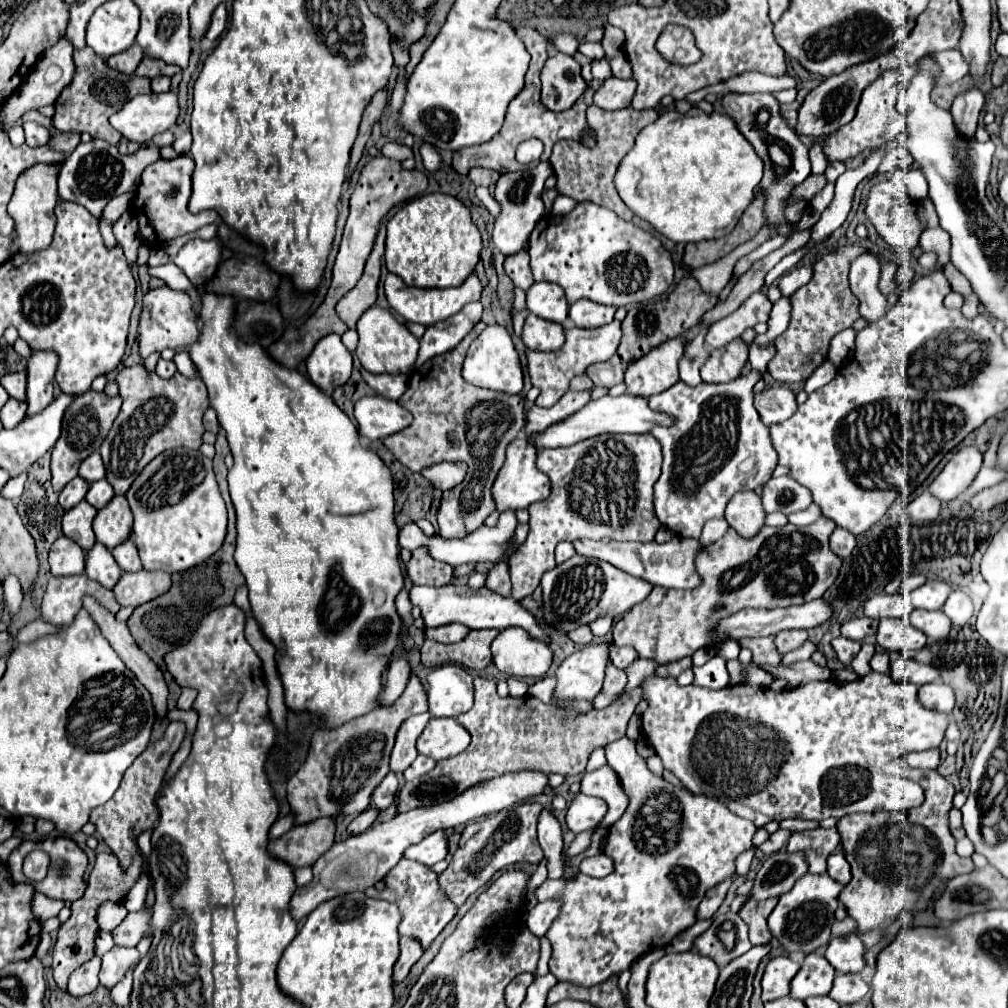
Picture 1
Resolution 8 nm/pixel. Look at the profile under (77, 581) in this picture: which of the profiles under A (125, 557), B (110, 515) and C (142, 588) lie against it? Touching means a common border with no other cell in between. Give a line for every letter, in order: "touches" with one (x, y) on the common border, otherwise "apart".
A: apart
B: apart
C: touches (116, 598)

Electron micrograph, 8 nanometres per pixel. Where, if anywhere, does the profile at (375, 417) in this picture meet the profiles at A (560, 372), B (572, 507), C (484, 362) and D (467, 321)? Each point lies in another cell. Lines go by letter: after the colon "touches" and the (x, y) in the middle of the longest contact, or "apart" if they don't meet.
A: apart
B: apart
C: apart
D: apart

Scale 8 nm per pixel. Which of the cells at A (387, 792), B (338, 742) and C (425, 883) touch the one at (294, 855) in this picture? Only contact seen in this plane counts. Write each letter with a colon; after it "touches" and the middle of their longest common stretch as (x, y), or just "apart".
A: apart
B: touches (315, 820)
C: apart

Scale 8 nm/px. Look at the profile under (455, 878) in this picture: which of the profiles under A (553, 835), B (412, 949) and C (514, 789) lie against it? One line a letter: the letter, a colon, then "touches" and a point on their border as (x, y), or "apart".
A: touches (537, 836)
B: apart
C: touches (507, 808)

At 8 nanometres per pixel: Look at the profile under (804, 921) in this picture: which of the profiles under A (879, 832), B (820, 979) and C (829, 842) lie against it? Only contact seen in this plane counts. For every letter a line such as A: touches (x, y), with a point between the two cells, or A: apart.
A: touches (838, 896)
B: touches (811, 952)
C: touches (817, 873)

